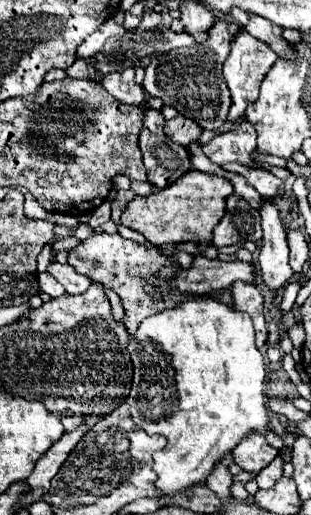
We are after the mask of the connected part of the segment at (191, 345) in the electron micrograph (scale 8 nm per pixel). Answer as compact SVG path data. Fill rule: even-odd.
M200 294L200 296L194 296L194 300L184 300L180 302L178 306L174 308L166 308L146 320L140 322L138 330L134 336L130 336L128 340L128 354L132 358L132 368L134 368L134 376L132 376L132 390L126 398L126 404L130 406L130 412L132 412L132 418L134 422L146 430L148 434L162 434L166 436L168 444L164 450L156 452L154 454L154 472L158 474L158 480L156 480L156 486L158 490L162 490L164 496L172 496L180 490L186 490L194 484L198 484L200 480L206 480L206 476L212 472L214 464L218 464L222 460L222 456L230 450L234 450L234 446L250 432L250 430L258 430L262 434L266 434L268 442L274 446L274 448L282 448L284 442L280 436L276 436L270 428L268 428L268 414L266 414L266 396L264 396L264 382L266 382L266 370L264 370L264 356L262 352L256 348L256 342L254 342L254 326L250 322L250 316L242 310L238 310L236 306L228 306L220 300L216 300L214 296L206 296L206 294Z

